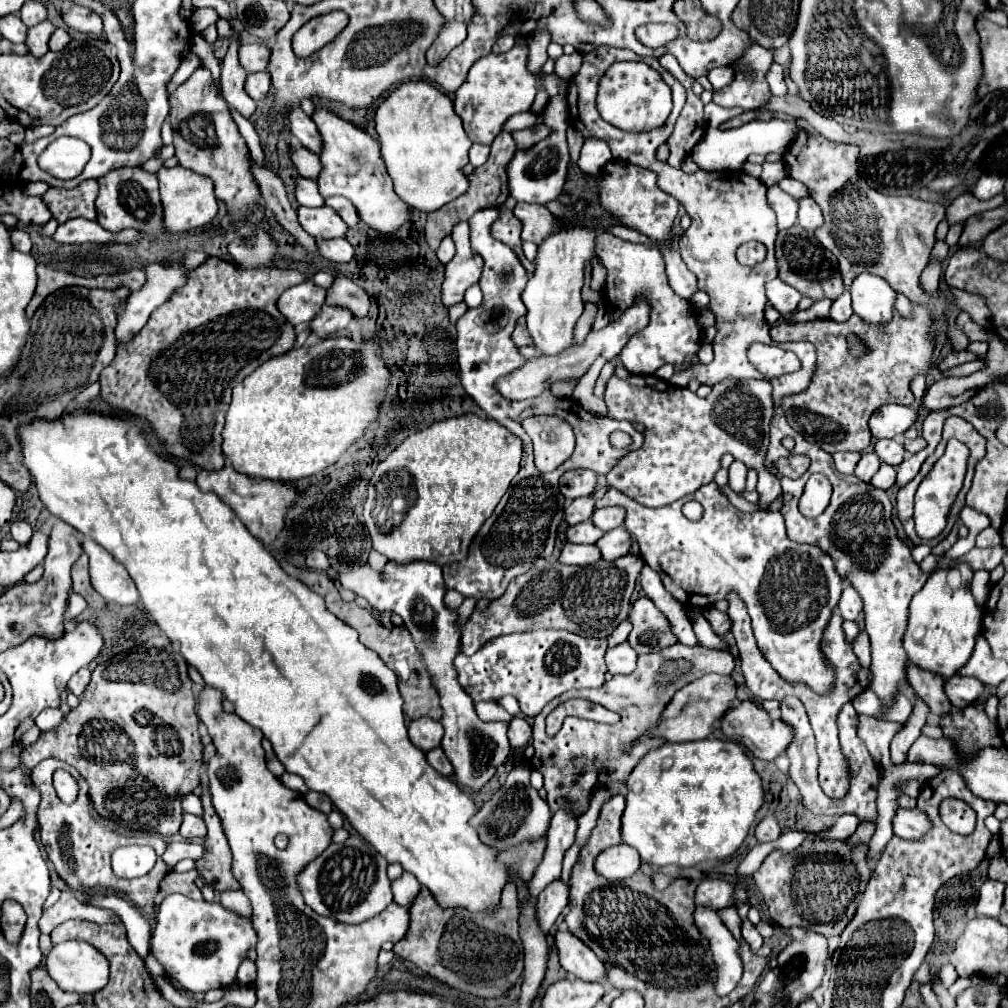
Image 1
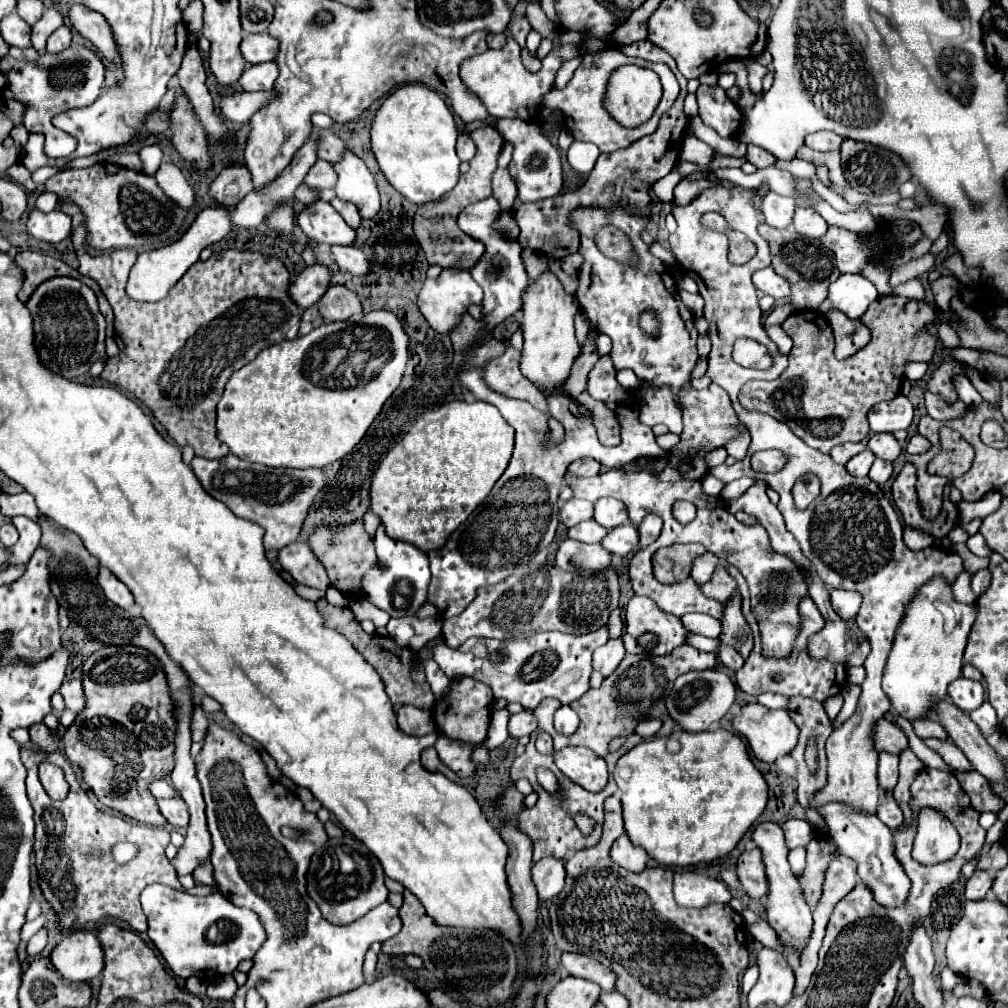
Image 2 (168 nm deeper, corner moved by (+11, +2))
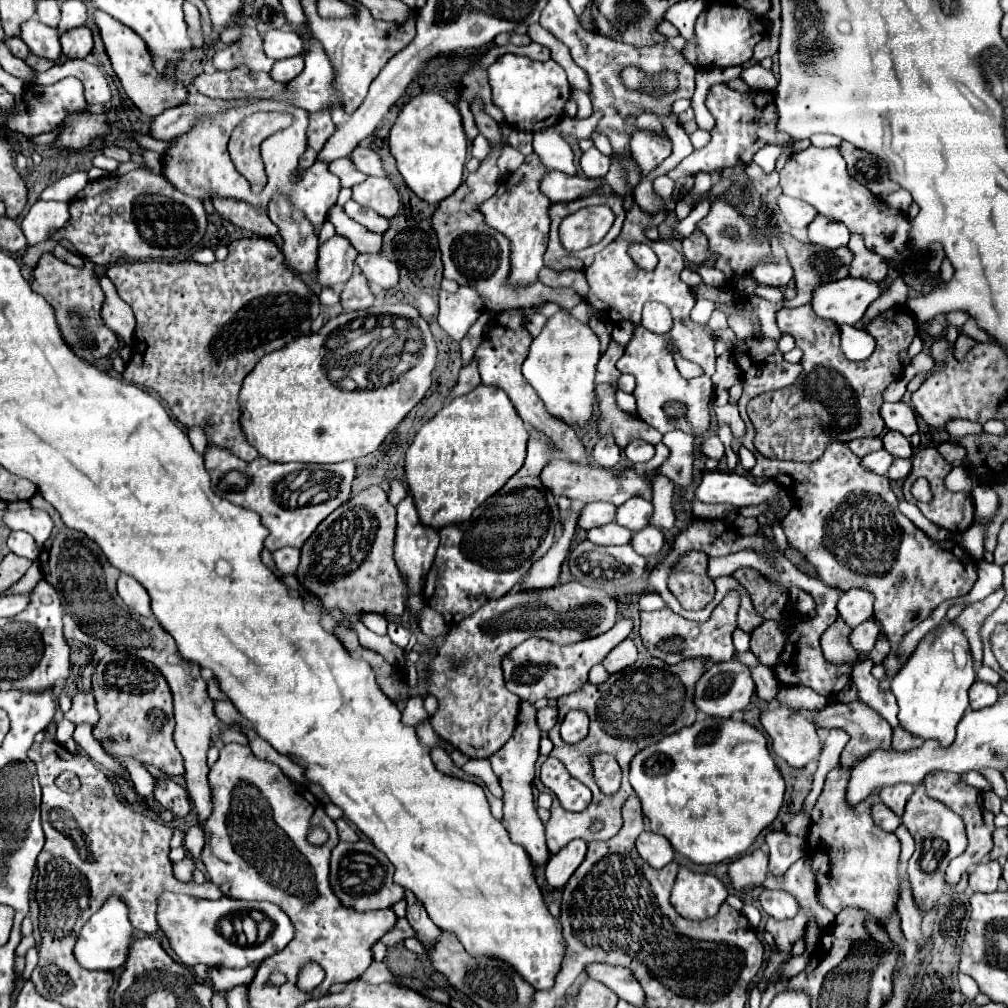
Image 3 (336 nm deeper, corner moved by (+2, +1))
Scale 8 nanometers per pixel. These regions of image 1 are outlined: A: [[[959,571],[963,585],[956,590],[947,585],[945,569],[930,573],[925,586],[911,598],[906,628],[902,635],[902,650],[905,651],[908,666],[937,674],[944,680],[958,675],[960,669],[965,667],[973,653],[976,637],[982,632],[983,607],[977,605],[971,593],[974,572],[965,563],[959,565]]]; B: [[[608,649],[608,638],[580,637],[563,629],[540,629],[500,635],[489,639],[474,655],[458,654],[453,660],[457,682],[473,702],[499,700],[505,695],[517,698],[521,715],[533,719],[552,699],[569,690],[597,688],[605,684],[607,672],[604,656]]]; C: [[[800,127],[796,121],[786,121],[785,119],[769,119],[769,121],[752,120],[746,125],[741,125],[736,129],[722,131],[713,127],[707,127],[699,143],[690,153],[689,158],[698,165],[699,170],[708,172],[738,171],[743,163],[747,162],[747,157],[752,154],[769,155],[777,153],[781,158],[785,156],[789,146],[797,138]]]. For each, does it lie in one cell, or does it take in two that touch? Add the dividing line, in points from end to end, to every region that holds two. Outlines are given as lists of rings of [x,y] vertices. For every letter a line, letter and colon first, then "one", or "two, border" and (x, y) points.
A: one
B: one
C: one

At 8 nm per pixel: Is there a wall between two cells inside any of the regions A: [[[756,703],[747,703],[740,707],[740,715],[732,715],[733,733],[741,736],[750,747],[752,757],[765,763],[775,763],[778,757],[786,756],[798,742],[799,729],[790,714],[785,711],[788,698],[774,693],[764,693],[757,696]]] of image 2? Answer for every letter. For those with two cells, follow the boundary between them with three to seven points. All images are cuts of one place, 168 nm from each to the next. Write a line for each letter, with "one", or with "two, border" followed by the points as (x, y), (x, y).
A: two, border (757, 702), (768, 708), (784, 709)

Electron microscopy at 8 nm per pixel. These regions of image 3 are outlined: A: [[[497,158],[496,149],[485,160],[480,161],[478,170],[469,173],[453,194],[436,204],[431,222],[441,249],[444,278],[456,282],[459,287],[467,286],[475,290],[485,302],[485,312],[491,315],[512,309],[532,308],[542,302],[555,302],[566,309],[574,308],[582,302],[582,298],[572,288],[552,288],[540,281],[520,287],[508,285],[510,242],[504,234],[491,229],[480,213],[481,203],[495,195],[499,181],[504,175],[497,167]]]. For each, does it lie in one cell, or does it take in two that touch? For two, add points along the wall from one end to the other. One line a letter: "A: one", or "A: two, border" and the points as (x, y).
A: one

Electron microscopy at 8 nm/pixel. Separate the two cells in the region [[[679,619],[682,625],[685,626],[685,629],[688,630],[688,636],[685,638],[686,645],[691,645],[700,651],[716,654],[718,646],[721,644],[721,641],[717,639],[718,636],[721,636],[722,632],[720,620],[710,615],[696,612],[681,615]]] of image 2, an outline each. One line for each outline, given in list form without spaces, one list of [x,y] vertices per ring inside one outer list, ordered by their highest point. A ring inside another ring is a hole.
[[[686,613],[679,617],[680,622],[688,633],[703,635],[706,638],[721,636],[720,620],[704,613]]]
[[[688,633],[688,636],[685,638],[685,644],[691,645],[700,651],[716,654],[721,641],[717,638],[706,638],[703,635]]]

